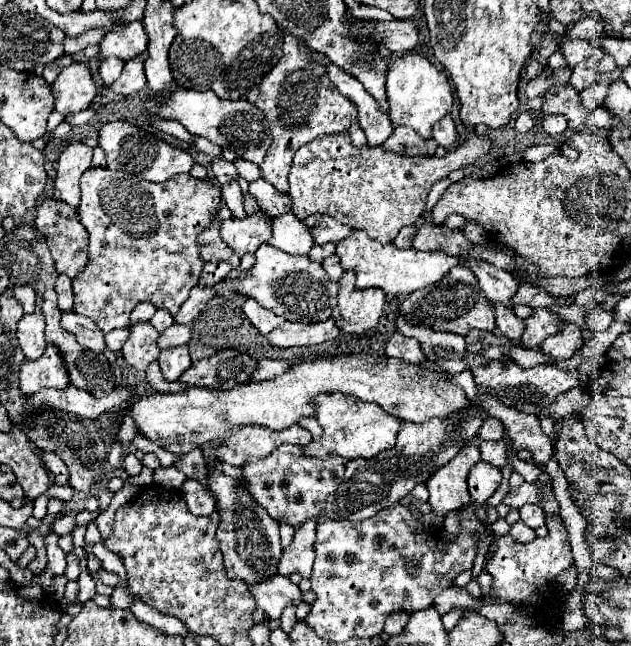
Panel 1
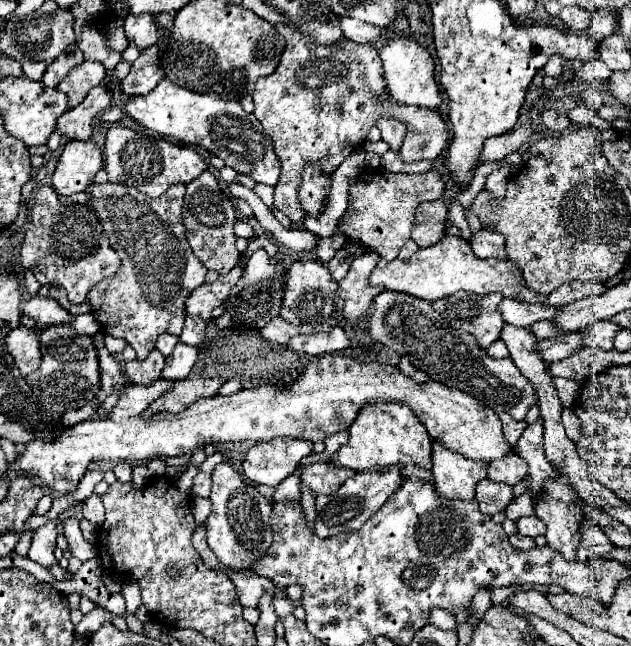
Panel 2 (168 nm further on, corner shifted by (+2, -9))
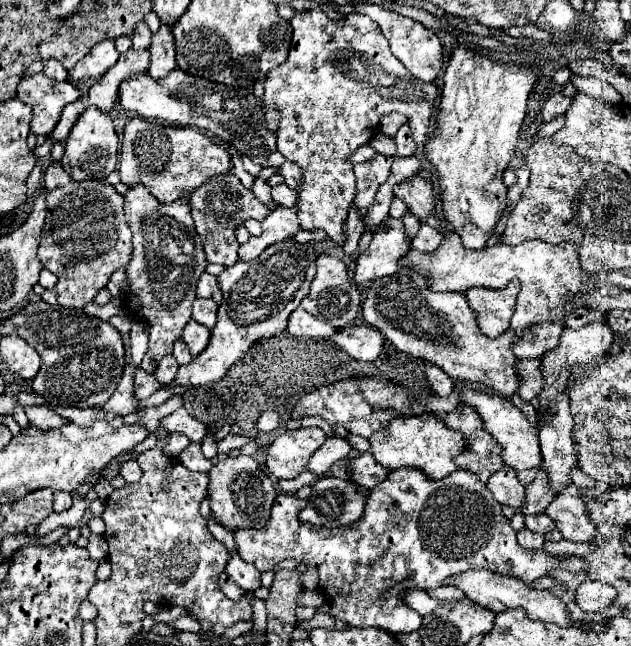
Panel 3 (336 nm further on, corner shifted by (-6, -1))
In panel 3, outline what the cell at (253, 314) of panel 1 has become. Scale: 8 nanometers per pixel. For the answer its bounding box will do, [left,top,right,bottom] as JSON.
[288,308,338,338]

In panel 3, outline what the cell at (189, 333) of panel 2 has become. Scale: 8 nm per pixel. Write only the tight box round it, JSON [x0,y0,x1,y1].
[192,298,218,330]

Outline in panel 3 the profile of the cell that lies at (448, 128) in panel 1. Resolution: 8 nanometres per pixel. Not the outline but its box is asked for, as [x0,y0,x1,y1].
[262,10,438,238]

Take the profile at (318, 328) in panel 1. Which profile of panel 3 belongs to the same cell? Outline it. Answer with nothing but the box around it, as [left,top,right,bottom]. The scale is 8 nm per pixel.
[330,326,384,360]

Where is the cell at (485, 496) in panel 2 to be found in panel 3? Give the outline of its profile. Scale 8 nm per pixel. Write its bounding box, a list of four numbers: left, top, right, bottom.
[486,466,526,508]

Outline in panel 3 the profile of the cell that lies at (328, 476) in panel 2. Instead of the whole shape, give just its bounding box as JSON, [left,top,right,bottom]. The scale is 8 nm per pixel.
[350,452,388,490]

